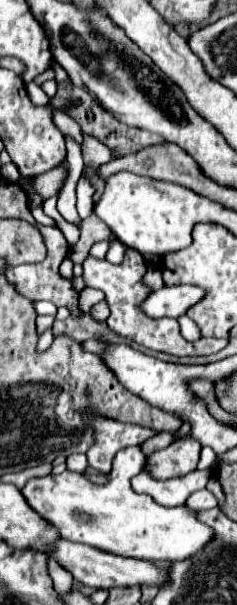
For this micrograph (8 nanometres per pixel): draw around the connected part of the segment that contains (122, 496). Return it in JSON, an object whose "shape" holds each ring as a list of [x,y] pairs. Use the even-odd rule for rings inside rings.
{"shape":[[[132,446],[126,450],[120,450],[114,458],[112,472],[108,476],[108,482],[104,486],[98,486],[90,482],[84,474],[78,472],[62,472],[62,474],[48,474],[40,478],[32,478],[24,484],[22,494],[28,502],[28,506],[38,512],[50,526],[54,526],[60,534],[60,538],[66,538],[70,542],[80,542],[88,546],[96,546],[100,550],[106,550],[110,554],[118,556],[130,556],[130,558],[140,558],[140,560],[184,560],[194,556],[202,546],[212,540],[214,532],[196,520],[194,510],[188,506],[176,506],[176,508],[166,508],[160,506],[154,498],[146,494],[136,494],[131,488],[130,480],[133,476],[140,473],[146,462],[140,446]]]}

